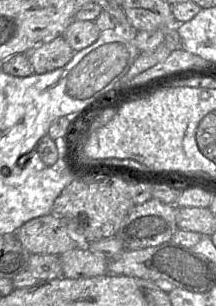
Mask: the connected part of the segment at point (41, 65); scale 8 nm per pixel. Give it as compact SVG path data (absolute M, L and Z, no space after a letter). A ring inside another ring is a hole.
M59 36L39 44L26 55L34 73L44 74L65 66L74 51L63 36Z

